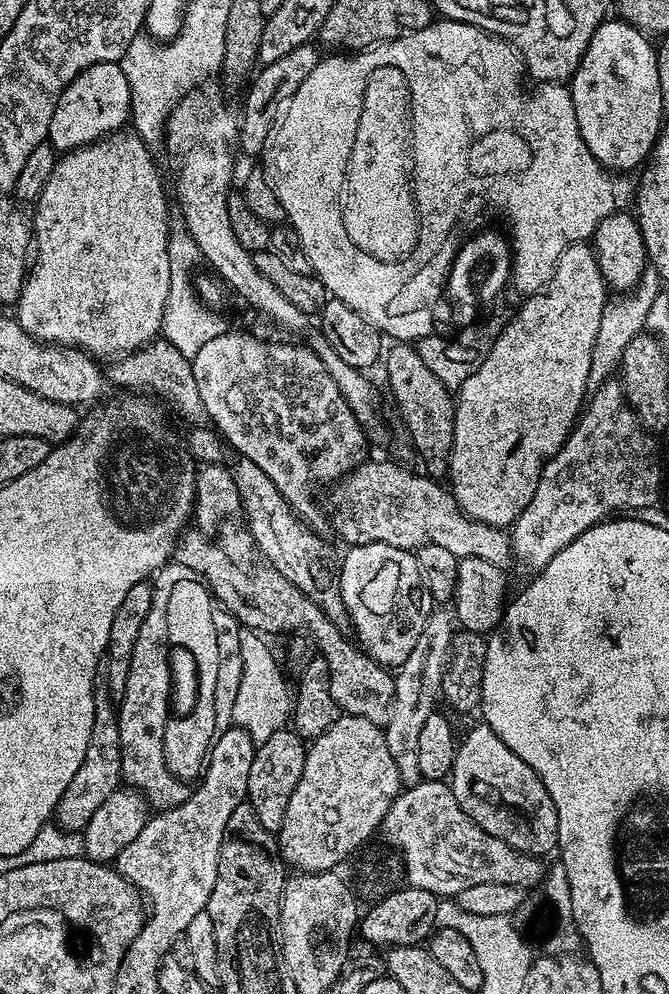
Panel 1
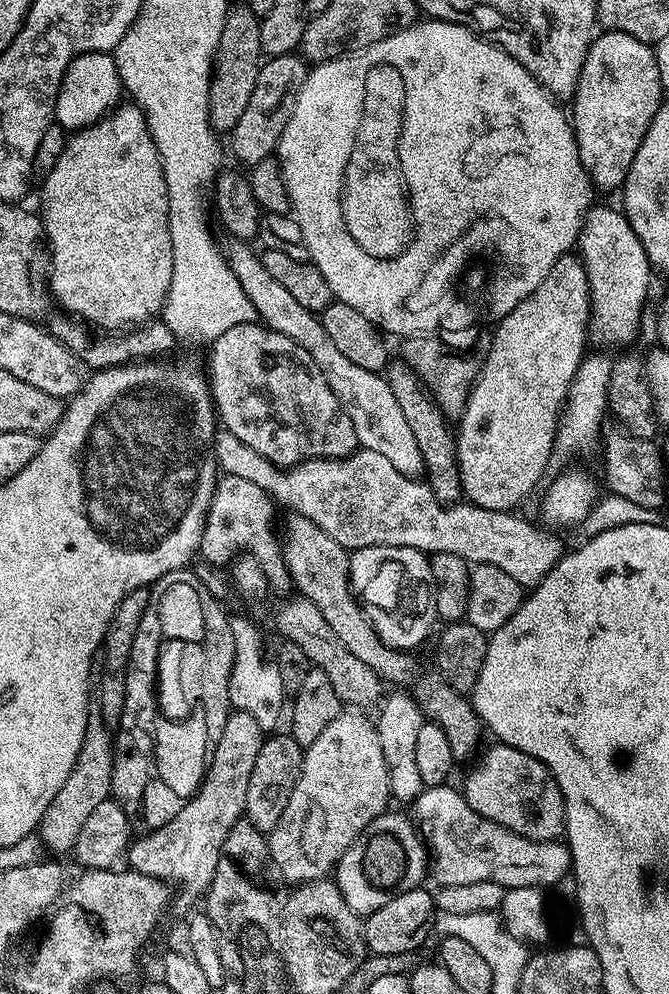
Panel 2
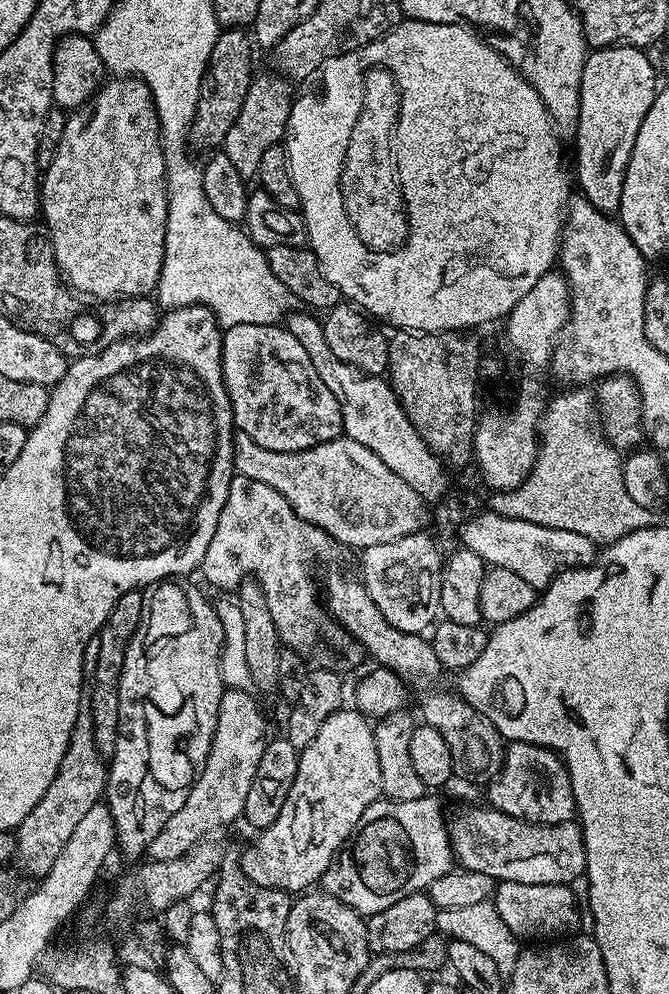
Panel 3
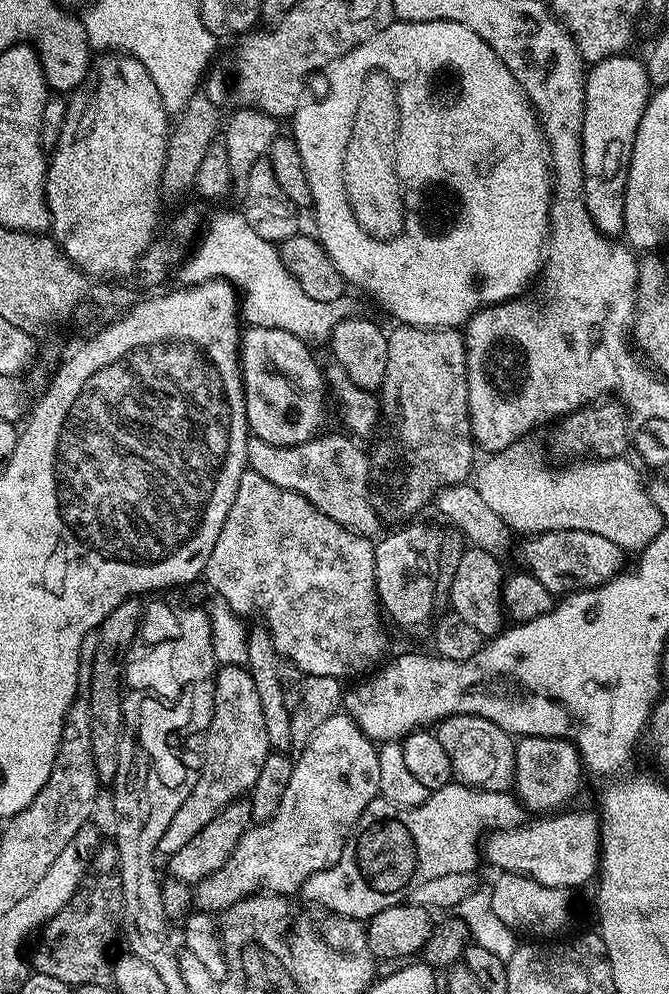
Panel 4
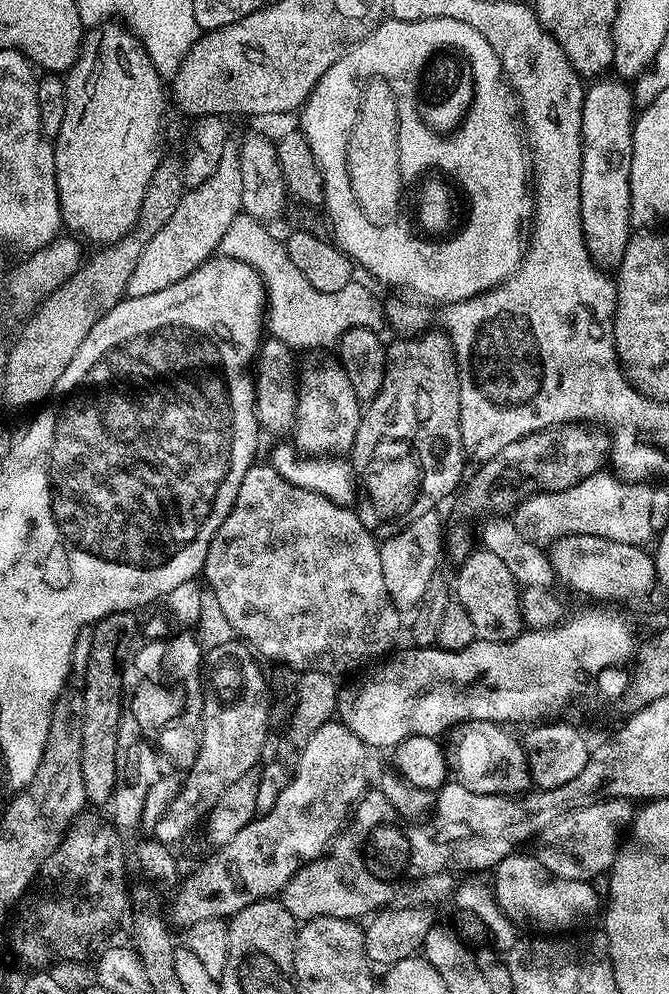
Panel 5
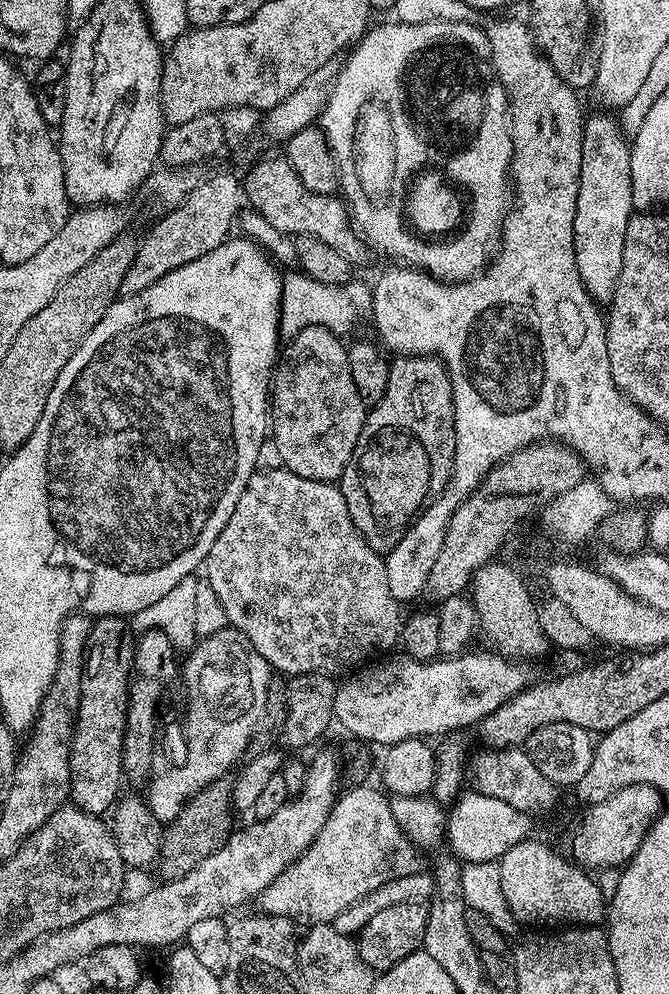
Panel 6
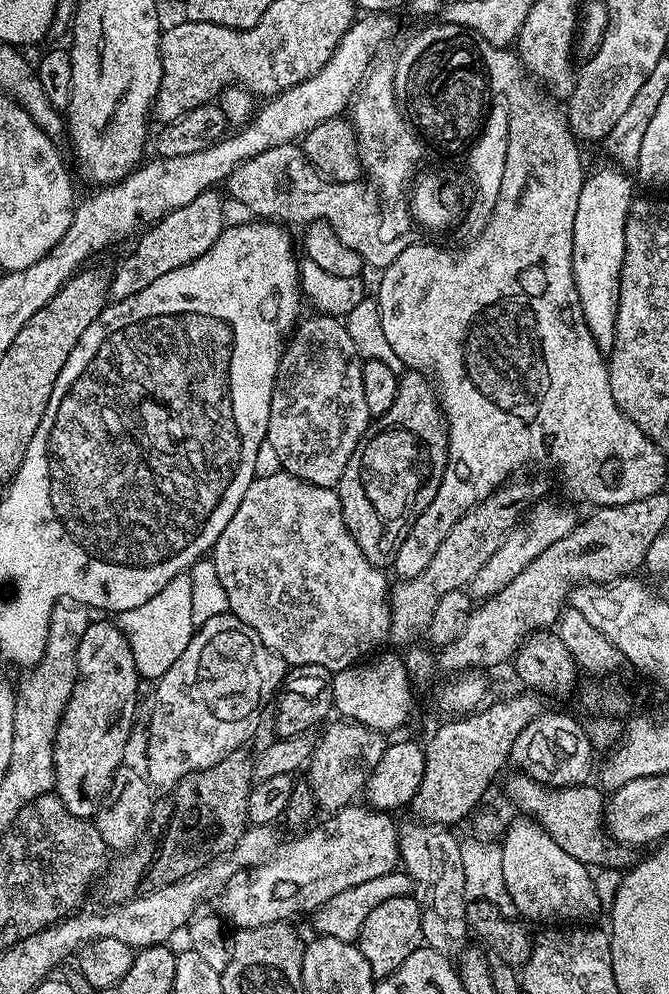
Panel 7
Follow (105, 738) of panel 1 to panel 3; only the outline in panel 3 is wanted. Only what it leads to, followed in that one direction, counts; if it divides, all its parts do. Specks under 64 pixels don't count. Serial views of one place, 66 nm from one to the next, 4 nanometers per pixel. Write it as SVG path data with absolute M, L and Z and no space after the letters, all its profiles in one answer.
M81 710L76 719L66 754L60 763L60 773L50 782L50 790L42 794L38 806L26 814L14 832L14 860L28 876L42 878L54 866L54 858L62 854L70 833L89 811L90 806L101 803L106 792L106 760L96 749L92 733L91 711Z

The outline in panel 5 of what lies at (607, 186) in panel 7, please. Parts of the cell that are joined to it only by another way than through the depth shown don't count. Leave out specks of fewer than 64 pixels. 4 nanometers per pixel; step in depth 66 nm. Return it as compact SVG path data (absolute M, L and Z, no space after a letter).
M600 78L595 82L589 83L587 85L586 91L584 93L584 105L582 106L582 142L584 143L584 153L582 154L582 178L580 179L580 217L582 218L582 234L584 235L584 241L588 247L588 253L592 255L593 261L600 266L608 266L604 264L612 264L612 266L619 265L622 254L626 250L628 245L628 237L632 235L634 228L632 225L632 219L630 218L630 166L632 165L632 130L634 127L634 105L632 102L632 89L623 79L620 78L611 78L612 80L604 80L608 78Z

